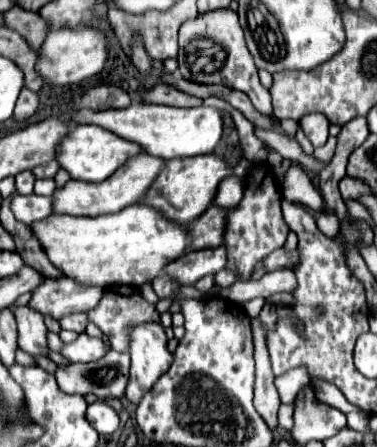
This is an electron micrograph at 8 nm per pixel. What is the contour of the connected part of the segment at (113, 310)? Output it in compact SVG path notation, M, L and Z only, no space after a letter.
M115 285L115 287L107 287L103 291L99 305L89 311L89 321L95 323L107 335L111 349L127 351L129 349L129 329L133 329L133 325L141 325L141 323L149 323L149 321L159 323L159 313L153 303L149 303L141 297L139 289L133 289L129 285Z

